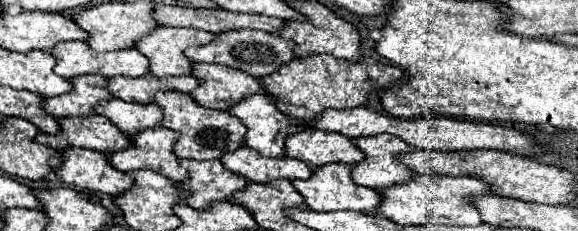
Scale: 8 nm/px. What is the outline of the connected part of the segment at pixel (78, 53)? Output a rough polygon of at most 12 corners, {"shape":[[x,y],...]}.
{"shape":[[61,42],[55,74],[75,78],[145,76],[137,48],[95,52],[87,42]]}

